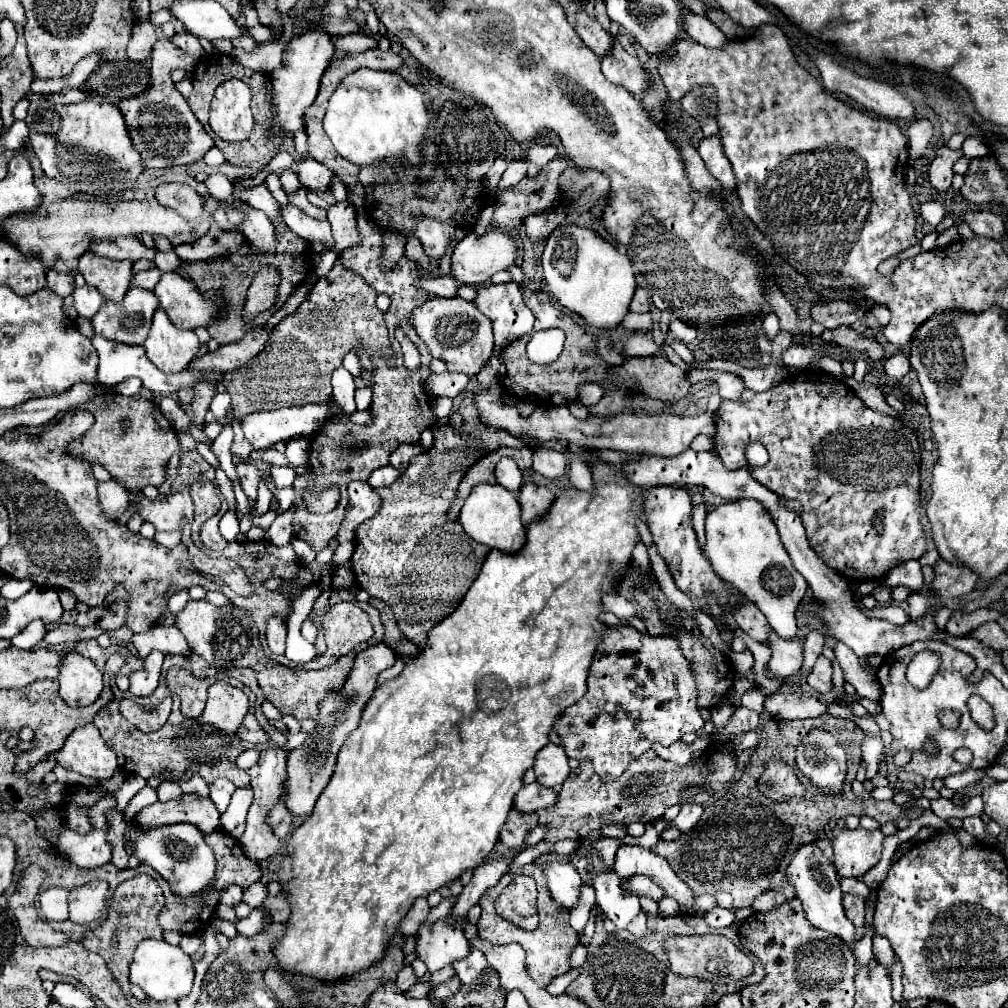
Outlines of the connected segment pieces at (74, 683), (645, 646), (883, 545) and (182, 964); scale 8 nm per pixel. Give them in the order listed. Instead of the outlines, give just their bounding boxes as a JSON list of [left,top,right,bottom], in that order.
[[58,650,102,708],[554,626,704,782],[714,370,928,582],[130,940,194,1000]]

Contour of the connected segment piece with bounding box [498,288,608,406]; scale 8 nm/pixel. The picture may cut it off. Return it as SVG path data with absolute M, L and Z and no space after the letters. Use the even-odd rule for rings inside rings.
M522 288L522 298L524 304L536 314L536 322L532 332L538 330L548 330L548 328L560 328L566 334L566 344L564 344L564 352L560 354L560 358L552 364L532 364L526 358L526 344L532 338L532 334L524 334L522 338L518 338L518 342L510 342L502 352L500 352L500 372L498 378L502 382L502 386L506 388L506 392L516 392L522 394L522 398L532 396L538 400L538 406L562 406L568 402L578 400L578 382L596 382L596 376L608 370L608 364L602 362L602 358L598 358L596 354L596 344L594 338L588 334L586 326L580 322L580 318L564 312L560 306L550 302L550 296L544 292L534 292L528 288Z

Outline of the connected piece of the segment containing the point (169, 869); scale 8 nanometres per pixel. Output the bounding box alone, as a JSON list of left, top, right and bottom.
[106,808,216,896]

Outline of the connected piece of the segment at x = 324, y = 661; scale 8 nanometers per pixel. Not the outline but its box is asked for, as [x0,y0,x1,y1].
[308,602,374,668]

